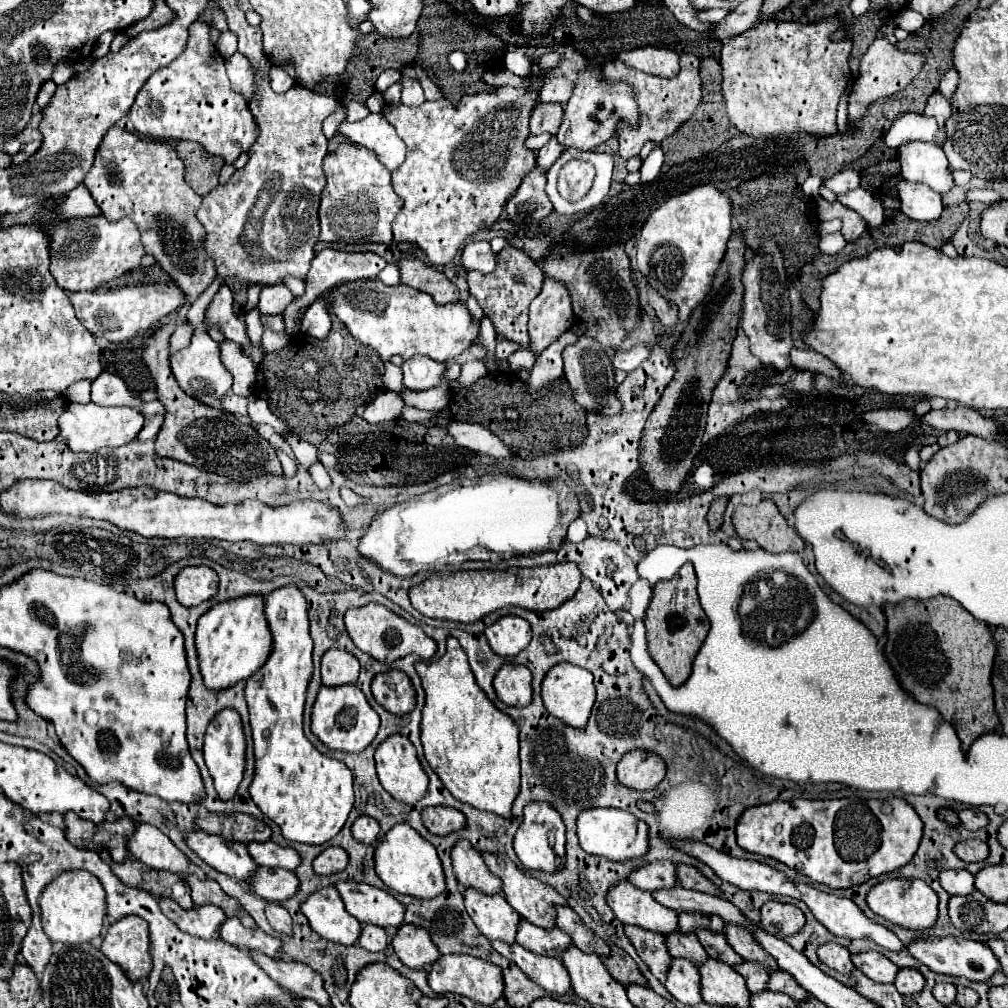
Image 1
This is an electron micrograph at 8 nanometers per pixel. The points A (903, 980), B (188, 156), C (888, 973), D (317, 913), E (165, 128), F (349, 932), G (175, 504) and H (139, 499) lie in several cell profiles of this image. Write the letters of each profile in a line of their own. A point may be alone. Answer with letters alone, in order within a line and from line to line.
A
B
C
D F
E
G H

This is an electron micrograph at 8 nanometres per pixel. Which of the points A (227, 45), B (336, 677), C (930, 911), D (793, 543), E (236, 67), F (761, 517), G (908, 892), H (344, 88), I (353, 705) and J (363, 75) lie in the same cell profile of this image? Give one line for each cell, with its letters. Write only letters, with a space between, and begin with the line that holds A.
A
B
C G
D F
E
H J
I

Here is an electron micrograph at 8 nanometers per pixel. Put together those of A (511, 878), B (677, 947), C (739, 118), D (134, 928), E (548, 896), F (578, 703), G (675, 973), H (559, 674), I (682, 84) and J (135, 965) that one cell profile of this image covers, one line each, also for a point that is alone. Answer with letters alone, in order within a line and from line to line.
A E
B
C
D J
F H
G
I

